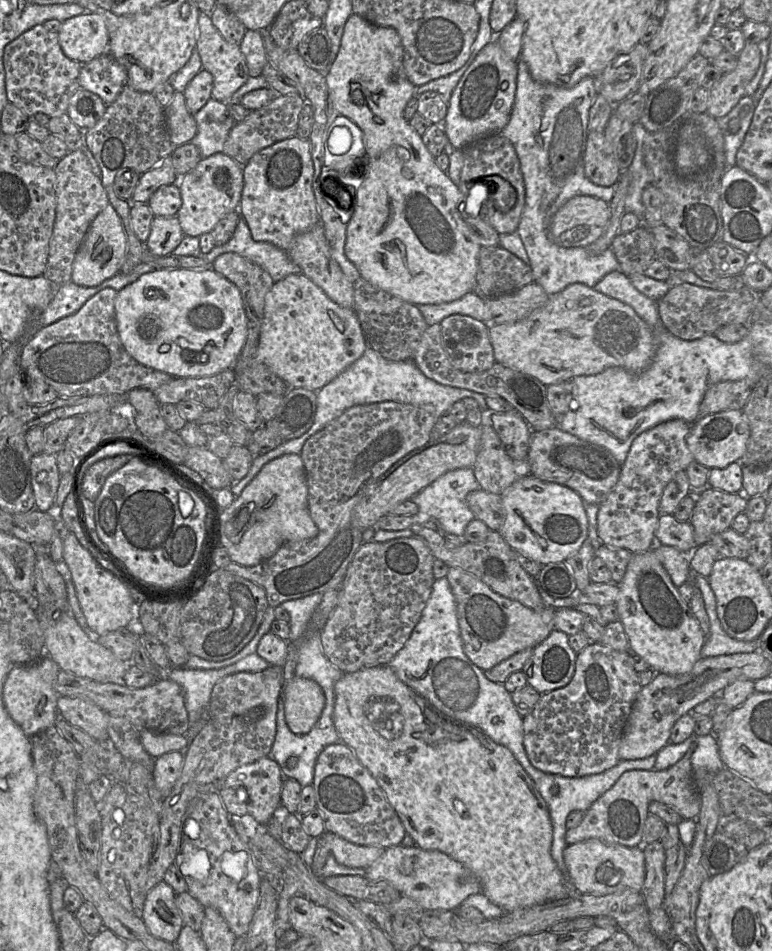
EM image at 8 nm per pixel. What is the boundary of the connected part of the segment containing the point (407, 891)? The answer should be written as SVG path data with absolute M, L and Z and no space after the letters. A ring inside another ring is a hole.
M400 844L386 848L376 861L365 869L365 878L388 882L401 896L414 900L424 911L455 911L469 896L481 893L479 881L464 865L442 852L426 851L418 846L404 847Z

